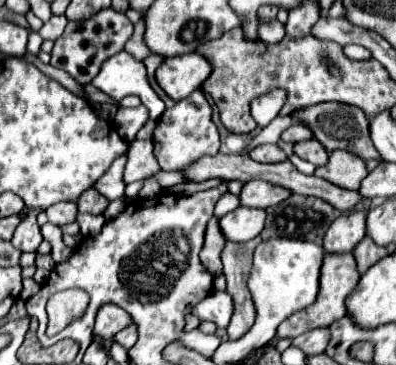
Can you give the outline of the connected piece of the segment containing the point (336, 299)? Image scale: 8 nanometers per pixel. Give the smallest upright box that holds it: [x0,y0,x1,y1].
[277,253,359,339]

